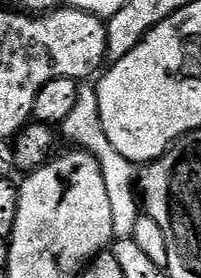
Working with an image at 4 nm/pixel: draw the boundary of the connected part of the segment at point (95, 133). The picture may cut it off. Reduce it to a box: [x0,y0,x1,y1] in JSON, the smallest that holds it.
[59,82,139,240]

